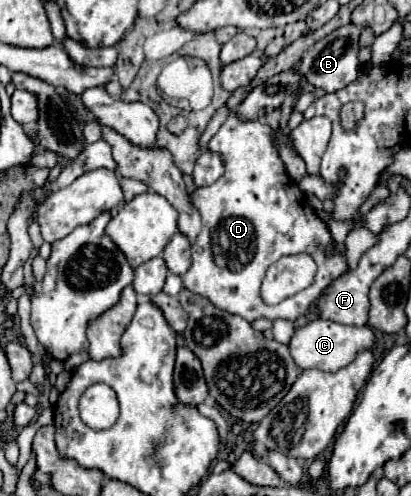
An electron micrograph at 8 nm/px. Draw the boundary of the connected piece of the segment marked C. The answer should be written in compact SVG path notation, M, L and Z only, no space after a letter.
M316 319L316 321L306 323L304 327L300 327L294 333L290 341L290 353L300 369L320 369L320 371L336 373L342 367L346 367L348 363L352 363L352 359L356 359L360 351L368 351L374 345L376 345L376 337L368 325L352 327L352 325L336 323L336 321Z

